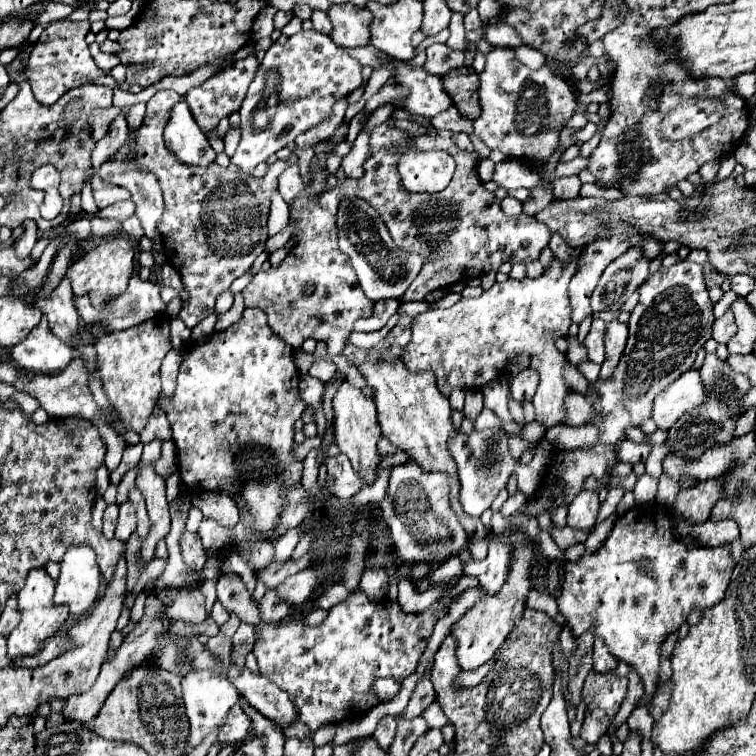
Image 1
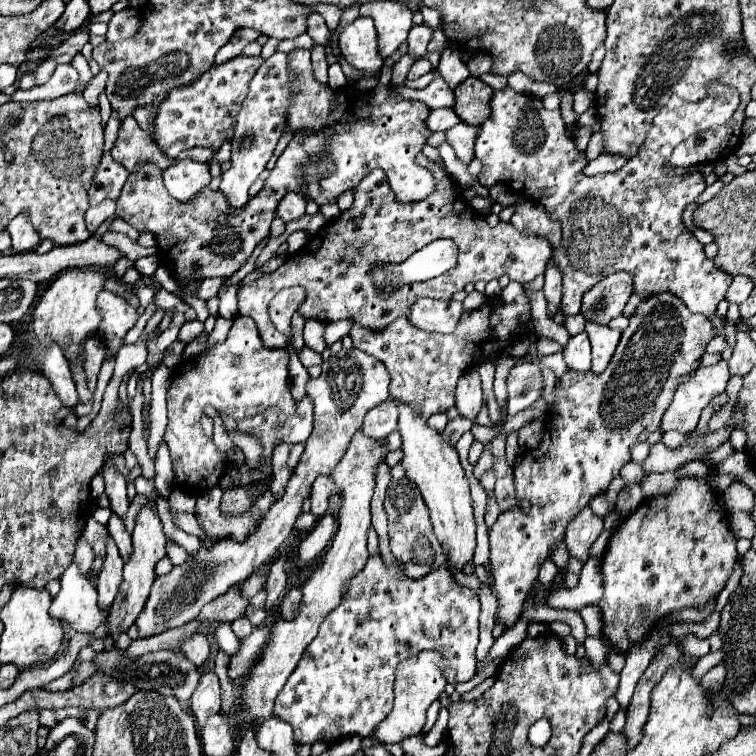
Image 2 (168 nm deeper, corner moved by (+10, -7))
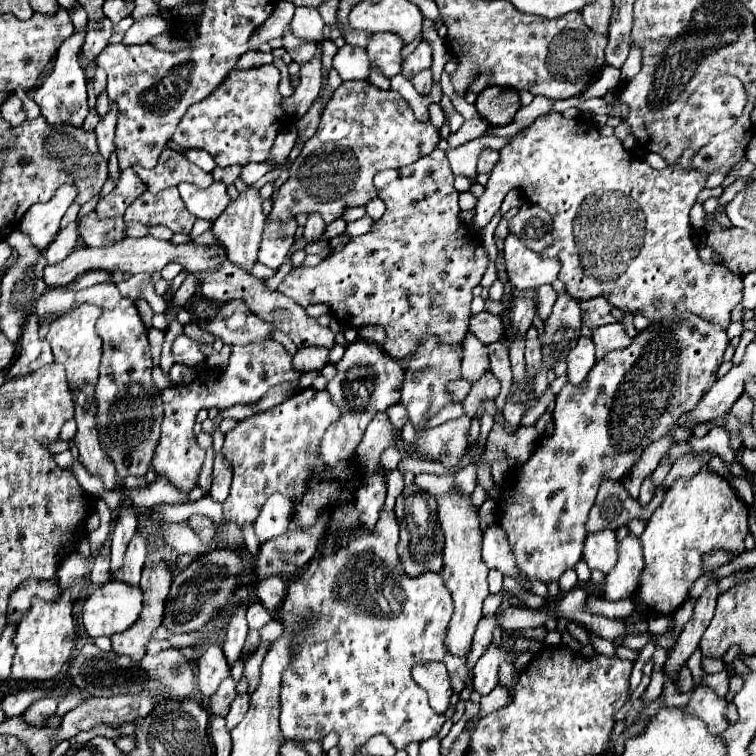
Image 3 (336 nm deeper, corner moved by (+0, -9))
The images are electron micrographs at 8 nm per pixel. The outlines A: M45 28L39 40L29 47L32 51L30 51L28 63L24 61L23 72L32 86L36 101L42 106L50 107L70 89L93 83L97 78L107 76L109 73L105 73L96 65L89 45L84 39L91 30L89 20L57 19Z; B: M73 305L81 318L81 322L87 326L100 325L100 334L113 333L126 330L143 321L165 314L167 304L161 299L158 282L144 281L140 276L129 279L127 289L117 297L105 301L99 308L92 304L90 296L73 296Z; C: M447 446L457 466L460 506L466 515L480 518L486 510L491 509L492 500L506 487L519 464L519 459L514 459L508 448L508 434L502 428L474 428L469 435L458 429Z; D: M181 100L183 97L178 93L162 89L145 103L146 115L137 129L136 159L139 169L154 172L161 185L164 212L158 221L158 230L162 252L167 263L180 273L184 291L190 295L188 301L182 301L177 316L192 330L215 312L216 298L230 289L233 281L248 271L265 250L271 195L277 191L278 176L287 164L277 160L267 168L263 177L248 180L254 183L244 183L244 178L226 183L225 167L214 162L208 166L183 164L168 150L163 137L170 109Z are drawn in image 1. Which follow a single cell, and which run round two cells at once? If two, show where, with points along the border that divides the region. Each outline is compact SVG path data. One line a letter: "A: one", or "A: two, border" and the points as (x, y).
A: one
B: one
C: one
D: one

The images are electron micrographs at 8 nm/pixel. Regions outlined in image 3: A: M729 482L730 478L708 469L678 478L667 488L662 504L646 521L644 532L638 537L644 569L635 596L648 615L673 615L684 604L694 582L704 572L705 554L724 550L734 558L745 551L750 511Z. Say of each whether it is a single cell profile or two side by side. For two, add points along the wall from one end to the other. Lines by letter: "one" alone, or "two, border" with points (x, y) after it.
A: one

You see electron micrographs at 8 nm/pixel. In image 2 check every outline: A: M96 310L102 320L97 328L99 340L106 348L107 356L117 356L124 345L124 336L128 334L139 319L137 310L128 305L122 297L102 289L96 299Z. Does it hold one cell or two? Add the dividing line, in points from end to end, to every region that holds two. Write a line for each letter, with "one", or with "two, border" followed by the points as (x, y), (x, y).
A: one

